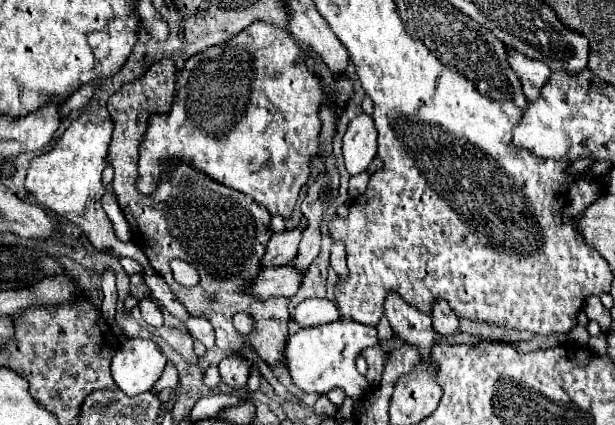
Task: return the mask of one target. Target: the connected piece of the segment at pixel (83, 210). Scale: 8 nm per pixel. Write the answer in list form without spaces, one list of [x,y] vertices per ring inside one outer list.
[[[96,106],[96,108],[86,108],[70,126],[68,130],[62,134],[62,138],[56,142],[56,146],[34,158],[26,170],[26,190],[36,198],[36,202],[44,208],[54,210],[56,214],[60,214],[62,218],[78,224],[84,234],[88,236],[88,240],[92,242],[94,248],[98,250],[106,250],[112,248],[114,252],[118,252],[120,256],[130,256],[134,258],[138,264],[142,264],[144,268],[144,282],[146,286],[152,290],[152,294],[158,298],[158,302],[172,314],[176,316],[180,322],[186,318],[186,308],[176,300],[176,296],[172,294],[172,290],[168,288],[168,284],[164,282],[164,278],[160,278],[156,274],[154,268],[150,268],[148,258],[144,256],[144,252],[140,248],[136,248],[134,242],[120,242],[114,236],[112,224],[100,204],[102,196],[104,196],[104,186],[102,186],[102,172],[106,168],[106,152],[110,146],[110,138],[112,138],[112,118],[108,114],[108,110],[104,106]]]

